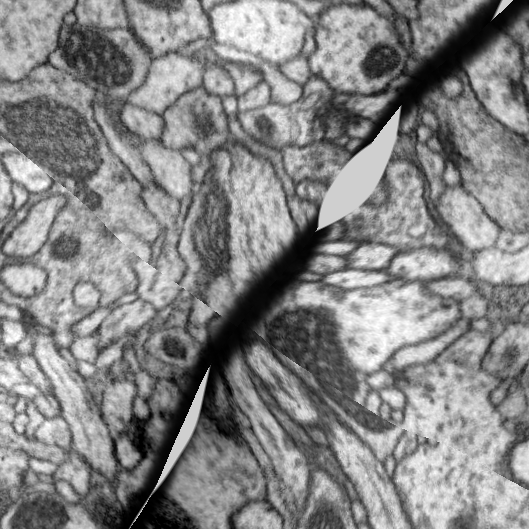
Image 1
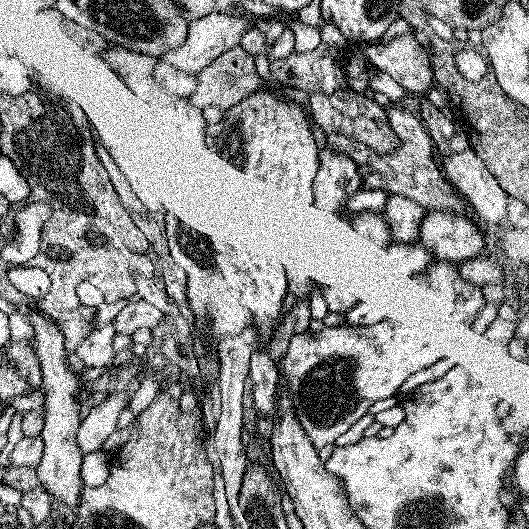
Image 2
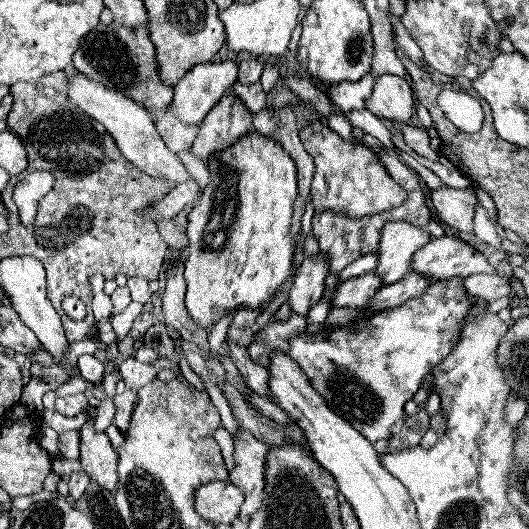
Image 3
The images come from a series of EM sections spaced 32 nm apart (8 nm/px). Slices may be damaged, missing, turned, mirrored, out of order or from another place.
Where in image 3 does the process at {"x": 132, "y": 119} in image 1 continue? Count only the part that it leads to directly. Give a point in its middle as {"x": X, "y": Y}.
{"x": 178, "y": 137}

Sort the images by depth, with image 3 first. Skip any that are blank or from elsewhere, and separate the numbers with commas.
3, 2, 1

